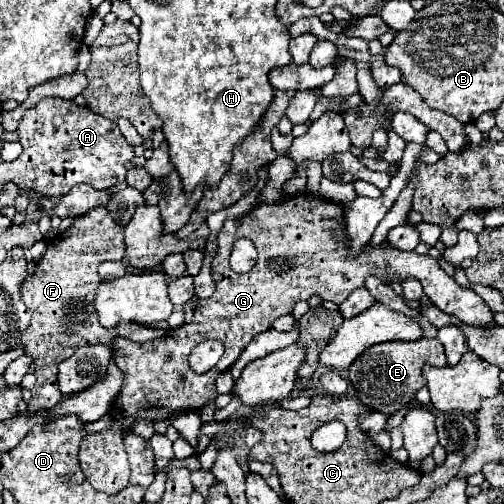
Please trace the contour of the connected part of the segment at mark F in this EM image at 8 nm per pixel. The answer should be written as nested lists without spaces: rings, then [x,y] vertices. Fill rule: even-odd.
[[[105,207],[77,217],[73,225],[47,243],[47,251],[35,267],[35,273],[27,277],[21,285],[21,299],[31,311],[31,323],[25,329],[23,345],[25,353],[33,357],[37,383],[33,395],[27,401],[27,413],[37,413],[43,409],[53,409],[61,401],[61,391],[57,387],[59,363],[69,359],[79,347],[87,345],[107,345],[113,347],[117,337],[127,337],[134,342],[152,341],[163,336],[165,329],[144,327],[132,322],[122,322],[121,327],[101,327],[97,311],[93,307],[93,291],[101,281],[97,267],[103,261],[121,261],[125,257],[123,227],[117,225]]]

